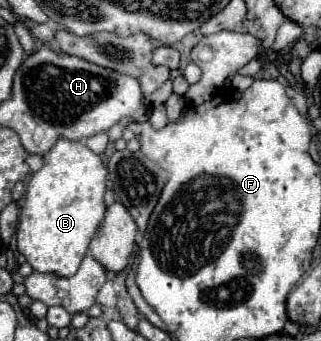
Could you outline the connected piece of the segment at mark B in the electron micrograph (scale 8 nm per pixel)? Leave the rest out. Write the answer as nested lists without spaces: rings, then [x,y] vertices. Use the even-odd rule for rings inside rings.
[[[60,139],[46,153],[44,167],[30,175],[16,231],[18,251],[34,271],[52,273],[56,277],[72,277],[78,271],[104,219],[107,175],[102,159],[82,143]]]

